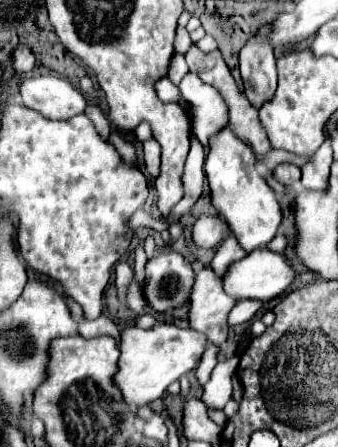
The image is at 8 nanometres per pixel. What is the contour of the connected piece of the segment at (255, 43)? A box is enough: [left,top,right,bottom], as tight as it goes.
[239,29,277,107]

